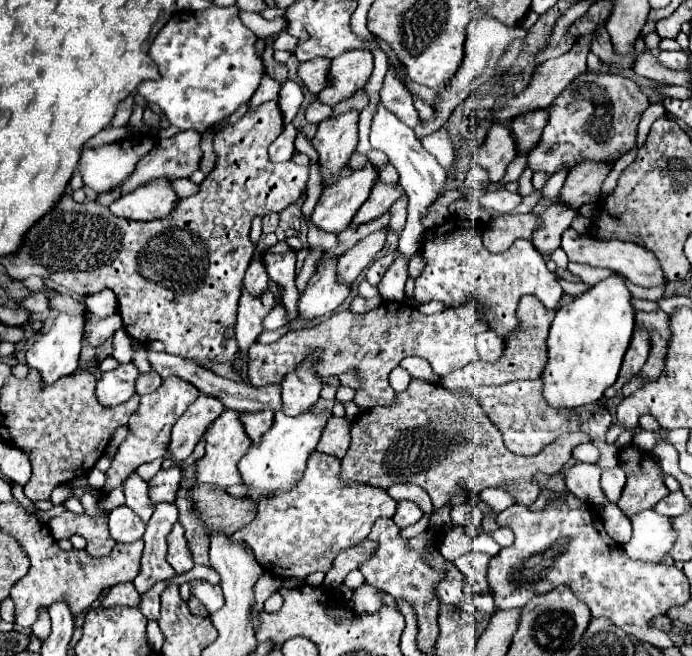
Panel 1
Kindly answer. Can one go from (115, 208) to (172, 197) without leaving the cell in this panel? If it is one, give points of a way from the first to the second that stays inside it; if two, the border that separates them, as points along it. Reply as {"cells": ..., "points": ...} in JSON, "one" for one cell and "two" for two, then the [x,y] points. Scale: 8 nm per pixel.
{"cells":"one","points":[[171,196]]}

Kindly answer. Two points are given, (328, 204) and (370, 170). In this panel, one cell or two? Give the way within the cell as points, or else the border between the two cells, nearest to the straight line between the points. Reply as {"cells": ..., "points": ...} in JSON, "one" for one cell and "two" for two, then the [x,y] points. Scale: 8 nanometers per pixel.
{"cells":"one","points":[[347,185]]}

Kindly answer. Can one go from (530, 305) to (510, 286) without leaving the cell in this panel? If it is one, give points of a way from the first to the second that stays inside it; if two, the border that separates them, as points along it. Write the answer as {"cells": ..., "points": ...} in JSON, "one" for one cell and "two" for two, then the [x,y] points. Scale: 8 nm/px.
{"cells":"two","points":[[504,341],[507,341],[509,337],[518,331],[519,322],[516,311],[518,303],[523,296],[536,296],[546,308],[557,307]]}

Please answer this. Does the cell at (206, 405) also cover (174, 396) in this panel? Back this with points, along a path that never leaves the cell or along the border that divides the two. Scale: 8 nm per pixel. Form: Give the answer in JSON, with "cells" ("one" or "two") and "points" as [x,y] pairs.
{"cells":"two","points":[[168,450],[173,425],[176,424],[181,413],[186,412],[190,404],[193,404],[193,401],[196,401],[196,398],[201,393]]}

